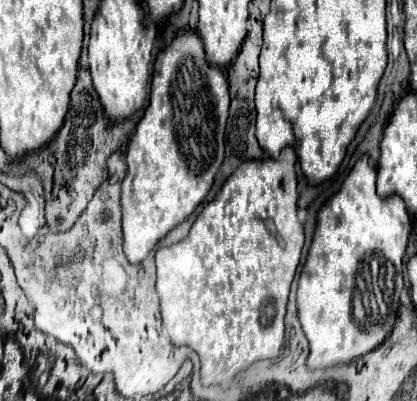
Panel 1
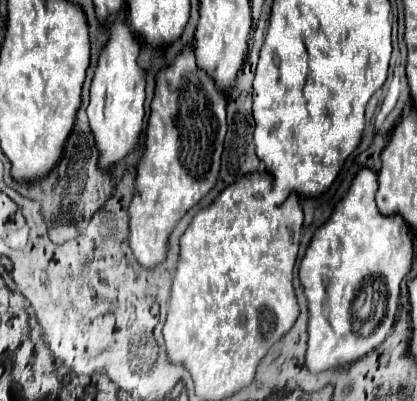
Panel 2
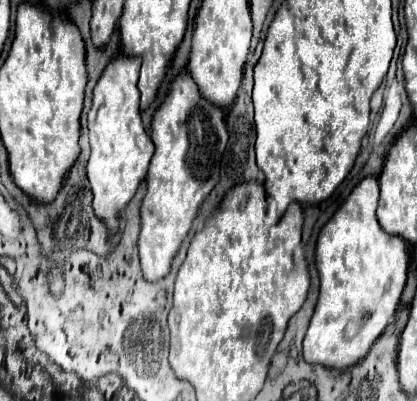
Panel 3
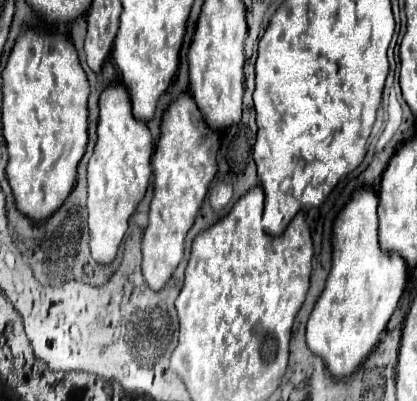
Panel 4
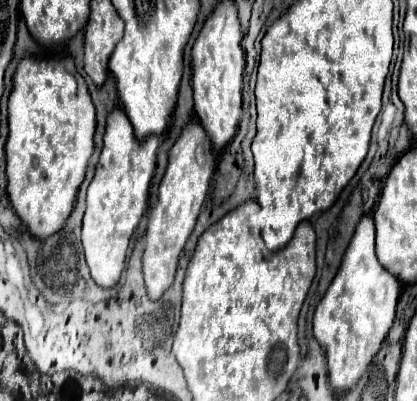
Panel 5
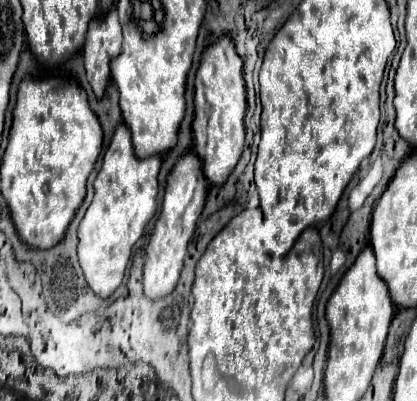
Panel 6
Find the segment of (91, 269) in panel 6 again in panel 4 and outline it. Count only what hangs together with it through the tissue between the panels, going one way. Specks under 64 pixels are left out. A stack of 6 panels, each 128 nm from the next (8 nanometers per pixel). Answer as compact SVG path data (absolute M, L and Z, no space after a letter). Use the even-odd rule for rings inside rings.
M120 84L108 86L104 90L104 94L100 96L98 142L96 142L94 154L90 158L90 164L88 164L88 204L86 204L88 230L90 230L88 244L90 244L94 262L100 266L108 266L114 262L120 242L128 230L128 220L146 194L146 188L148 188L150 176L152 176L152 166L150 166L152 154L154 154L154 144L152 144L150 130L144 122L140 122L132 116L132 110L128 108L128 92L124 92L124 88L120 88Z

